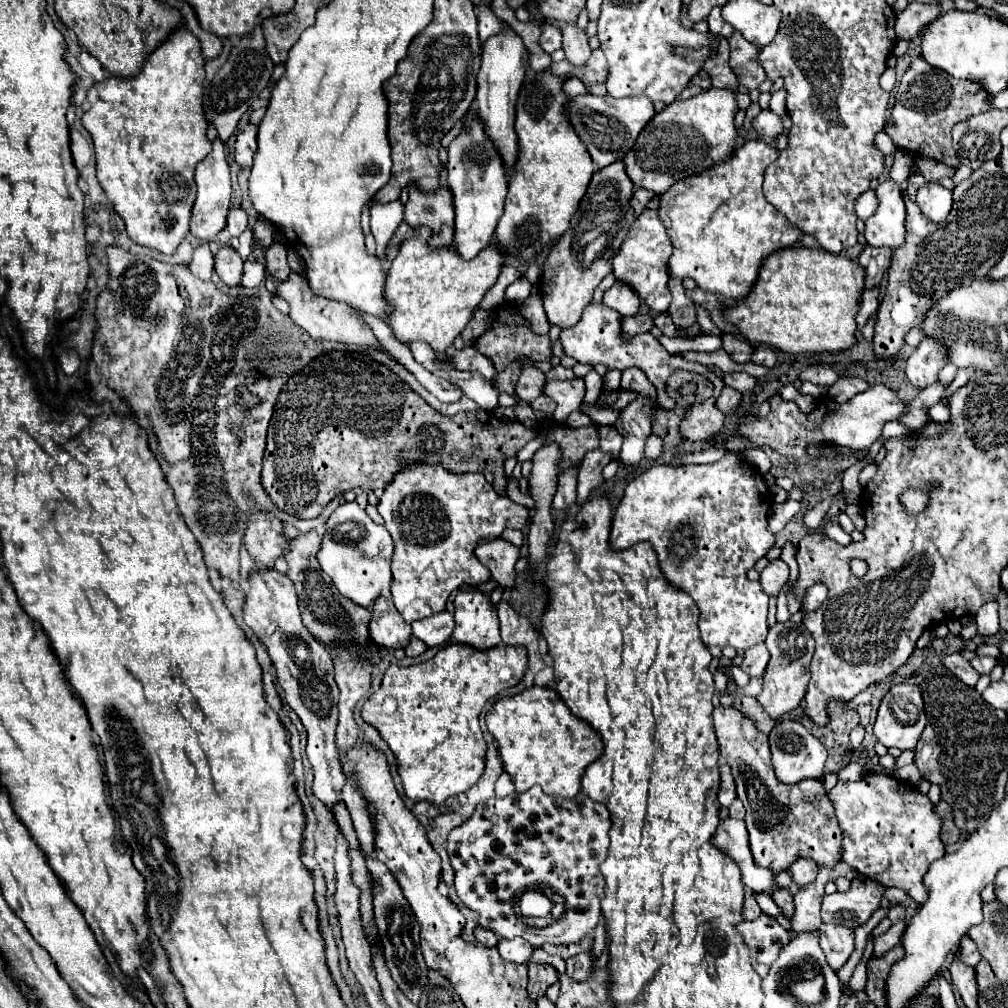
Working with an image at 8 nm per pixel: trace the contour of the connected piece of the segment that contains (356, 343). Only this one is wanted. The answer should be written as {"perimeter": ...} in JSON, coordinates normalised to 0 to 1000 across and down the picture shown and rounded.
{"perimeter":[[[290,269],[288,275],[284,279],[276,279],[272,277],[268,271],[264,271],[264,277],[268,277],[274,285],[274,291],[286,299],[288,303],[288,316],[300,324],[304,330],[308,330],[310,334],[319,334],[319,336],[327,336],[327,338],[339,338],[343,342],[347,342],[349,346],[359,346],[363,342],[369,342],[373,346],[379,346],[379,342],[375,340],[375,336],[371,334],[369,326],[365,324],[365,320],[361,316],[357,316],[343,301],[335,301],[335,299],[325,299],[321,295],[315,295],[310,291],[304,275],[300,271]]]}

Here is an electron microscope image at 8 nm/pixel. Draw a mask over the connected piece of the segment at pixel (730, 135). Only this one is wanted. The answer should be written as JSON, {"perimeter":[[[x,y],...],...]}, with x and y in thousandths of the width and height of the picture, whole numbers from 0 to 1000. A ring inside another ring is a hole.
{"perimeter":[[[702,88],[681,100],[673,98],[669,102],[665,102],[659,110],[655,110],[647,118],[647,122],[643,122],[643,126],[639,126],[639,130],[635,132],[635,138],[631,140],[631,146],[627,146],[627,150],[619,156],[623,176],[627,178],[627,182],[631,182],[631,186],[637,186],[637,188],[643,188],[643,189],[655,193],[655,191],[663,189],[671,180],[696,172],[696,170],[708,166],[710,162],[720,160],[730,148],[730,138],[732,138],[732,130],[728,126],[730,110],[732,110],[730,94],[724,88]]]}

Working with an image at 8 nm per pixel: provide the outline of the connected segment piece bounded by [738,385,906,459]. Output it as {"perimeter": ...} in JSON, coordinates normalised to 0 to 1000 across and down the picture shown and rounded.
{"perimeter":[[[867,382],[835,402],[825,396],[812,398],[810,406],[802,412],[798,412],[790,400],[780,400],[774,396],[774,392],[766,392],[764,410],[758,416],[746,410],[738,410],[732,416],[732,432],[748,441],[762,441],[772,449],[788,455],[798,453],[798,445],[804,439],[827,439],[847,447],[859,447],[875,432],[875,424],[881,418],[891,416],[897,406],[899,402],[885,390],[885,386],[877,382]]]}

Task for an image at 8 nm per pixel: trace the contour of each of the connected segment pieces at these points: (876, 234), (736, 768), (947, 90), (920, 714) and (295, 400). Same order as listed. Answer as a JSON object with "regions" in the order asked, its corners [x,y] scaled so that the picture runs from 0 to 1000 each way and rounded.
{"regions":[[[[885,178],[881,180],[875,180],[869,188],[869,193],[871,193],[871,207],[865,215],[861,215],[857,221],[859,221],[859,229],[857,229],[857,235],[861,239],[861,243],[865,245],[883,245],[883,247],[889,247],[893,245],[893,241],[897,241],[897,217],[899,217],[899,205],[897,205],[897,197],[895,197],[895,188],[891,182],[887,182]]],[[[728,699],[708,701],[706,715],[714,749],[724,759],[732,793],[740,801],[740,820],[750,856],[754,860],[766,860],[770,866],[782,862],[792,850],[802,850],[812,858],[827,860],[835,852],[835,824],[829,816],[825,795],[817,787],[815,775],[798,773],[790,779],[774,777],[766,763],[762,729],[752,725],[750,715]]],[[[911,57],[895,76],[885,108],[885,120],[879,124],[879,132],[885,136],[887,144],[950,168],[952,160],[944,148],[942,128],[950,120],[982,108],[982,92],[972,82],[946,78],[944,74],[917,63],[917,59]]],[[[893,678],[887,680],[875,693],[873,703],[871,703],[871,711],[867,717],[867,731],[877,737],[879,741],[891,741],[891,743],[903,743],[907,745],[915,725],[919,721],[919,707],[917,707],[917,695],[913,689],[913,684],[909,680],[901,680],[901,678]]],[[[327,348],[292,370],[276,392],[264,434],[260,481],[280,507],[298,515],[310,515],[317,511],[325,497],[335,491],[335,485],[381,485],[385,475],[389,475],[389,467],[397,461],[395,451],[403,447],[403,459],[438,459],[448,469],[470,469],[484,465],[490,469],[492,487],[502,491],[504,475],[500,469],[500,457],[504,453],[512,453],[512,449],[532,432],[534,428],[524,428],[514,418],[498,420],[490,410],[478,406],[440,414],[401,378],[397,378],[397,374],[383,362],[359,350]]]]}

